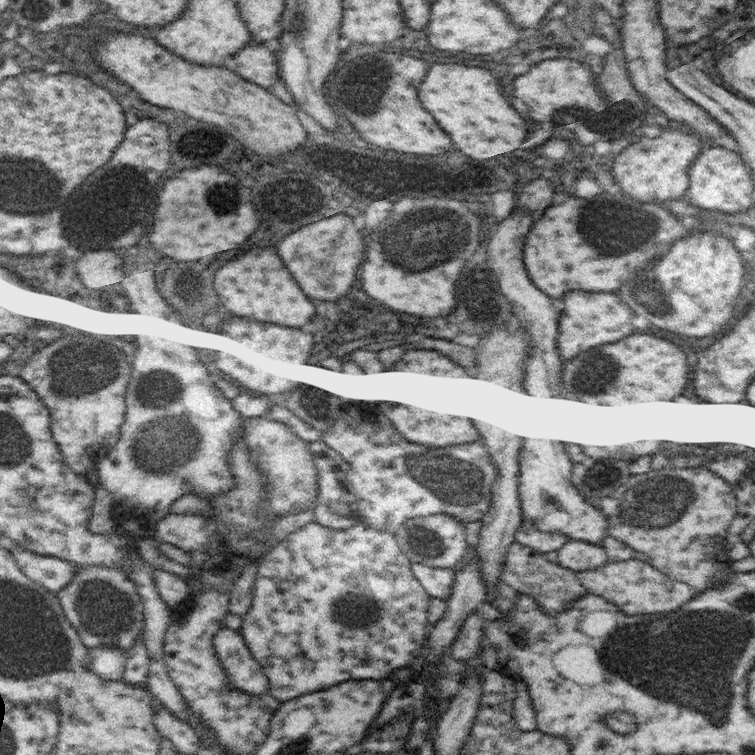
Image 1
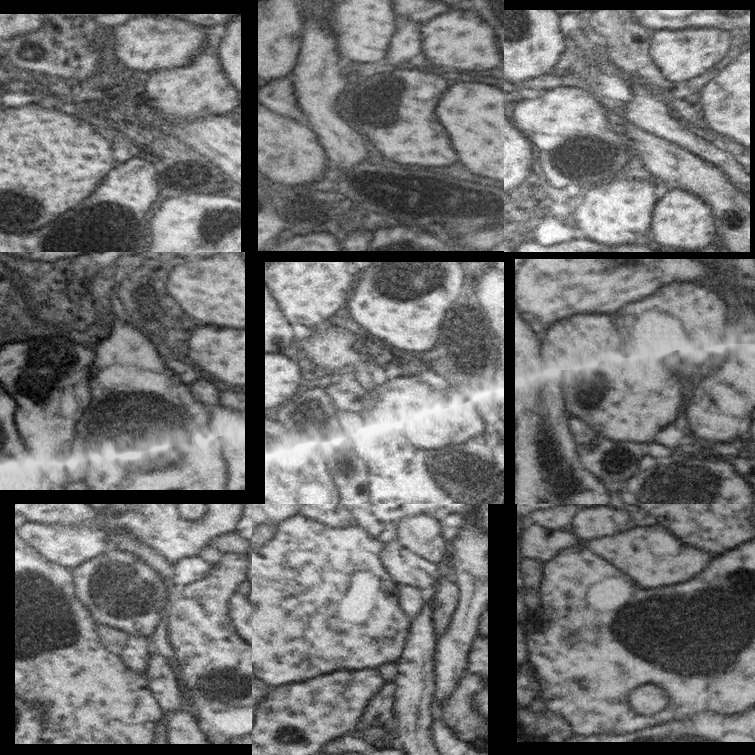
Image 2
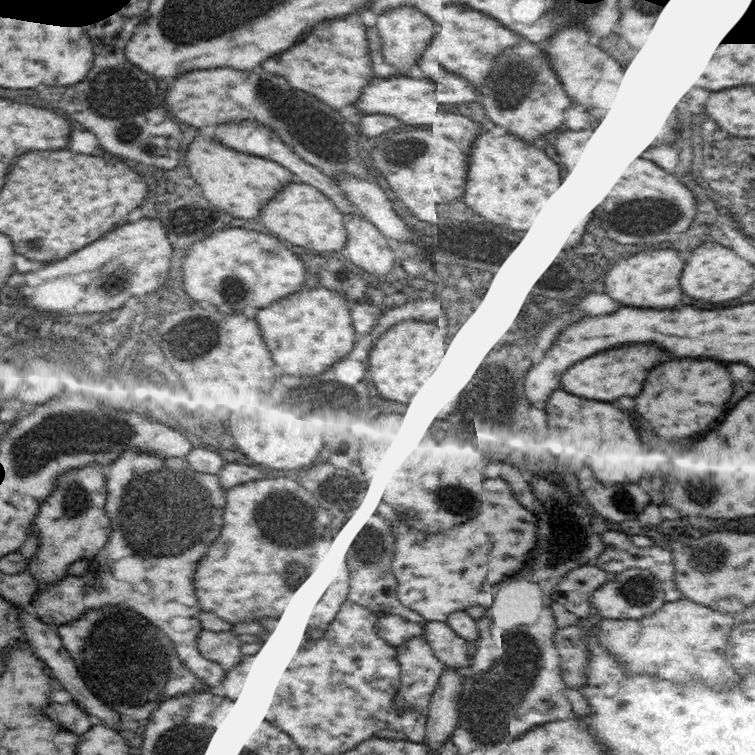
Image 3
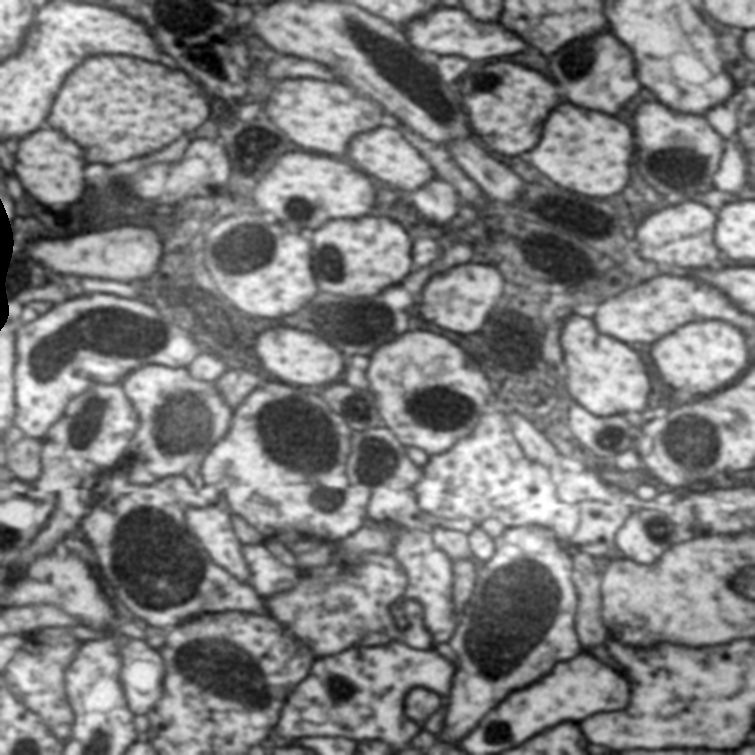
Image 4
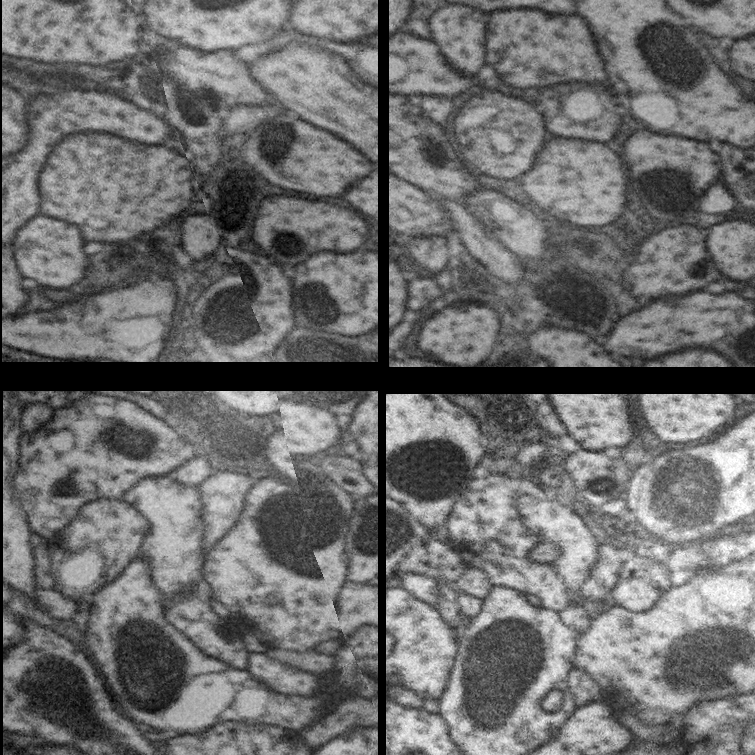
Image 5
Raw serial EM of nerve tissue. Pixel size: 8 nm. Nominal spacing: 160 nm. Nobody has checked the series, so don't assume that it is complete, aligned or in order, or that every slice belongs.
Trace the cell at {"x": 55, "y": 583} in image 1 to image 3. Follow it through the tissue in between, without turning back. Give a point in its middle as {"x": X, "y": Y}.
{"x": 165, "y": 515}

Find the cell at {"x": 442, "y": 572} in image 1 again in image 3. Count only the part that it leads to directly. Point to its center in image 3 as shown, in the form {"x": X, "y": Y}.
{"x": 395, "y": 630}

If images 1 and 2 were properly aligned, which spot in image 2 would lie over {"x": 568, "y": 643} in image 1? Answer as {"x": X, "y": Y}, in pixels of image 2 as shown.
{"x": 579, "y": 616}

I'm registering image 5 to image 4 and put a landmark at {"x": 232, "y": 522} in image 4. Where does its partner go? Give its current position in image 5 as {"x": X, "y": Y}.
{"x": 225, "y": 622}

